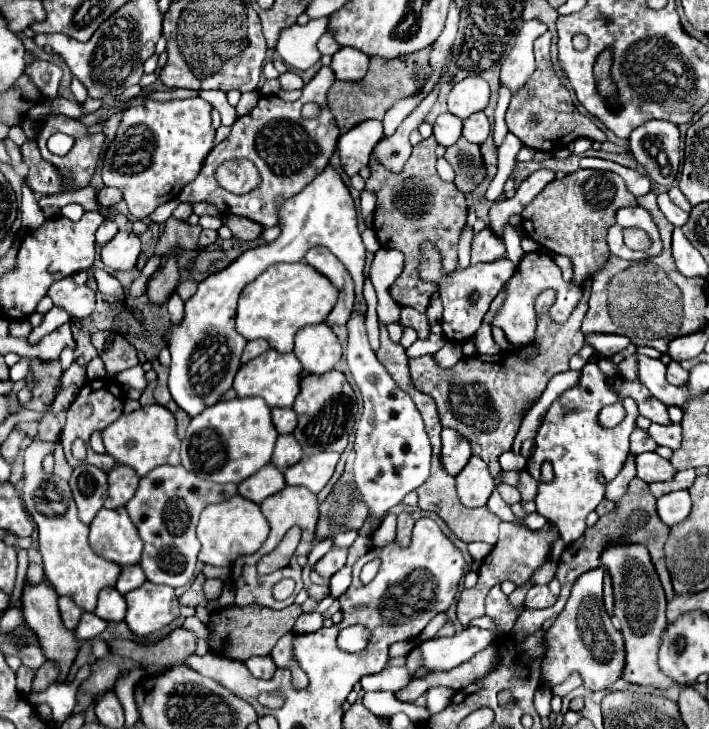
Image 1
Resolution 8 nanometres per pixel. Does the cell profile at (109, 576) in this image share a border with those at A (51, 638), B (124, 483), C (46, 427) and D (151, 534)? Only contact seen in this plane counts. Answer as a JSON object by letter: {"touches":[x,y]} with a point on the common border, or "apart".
{"A":{"touches":[55,591]},"B":"apart","C":{"touches":[45,440]},"D":"apart"}

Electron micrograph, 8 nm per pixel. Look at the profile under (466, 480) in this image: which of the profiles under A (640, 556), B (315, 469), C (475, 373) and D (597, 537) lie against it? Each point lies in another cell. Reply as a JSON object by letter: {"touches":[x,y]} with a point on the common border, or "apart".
{"A":"apart","B":"apart","C":{"touches":[485,464]},"D":"apart"}

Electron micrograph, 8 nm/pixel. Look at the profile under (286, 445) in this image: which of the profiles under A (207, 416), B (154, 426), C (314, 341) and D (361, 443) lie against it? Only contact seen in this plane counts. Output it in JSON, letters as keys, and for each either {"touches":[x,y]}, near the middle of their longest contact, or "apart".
{"A":{"touches":[273,449]},"B":"apart","C":"apart","D":"apart"}

